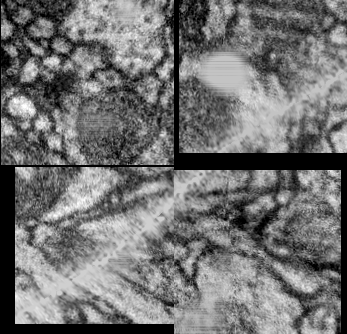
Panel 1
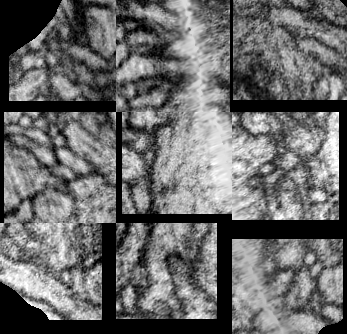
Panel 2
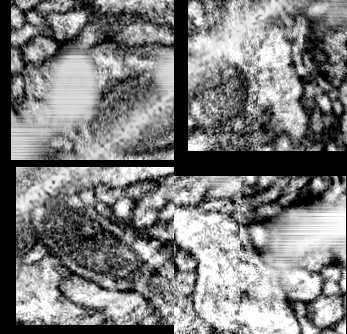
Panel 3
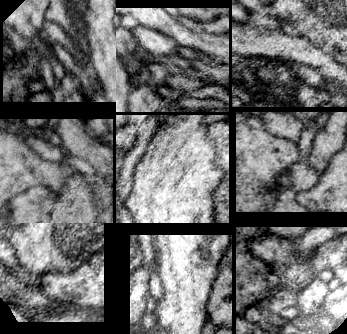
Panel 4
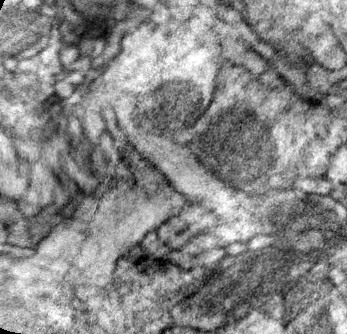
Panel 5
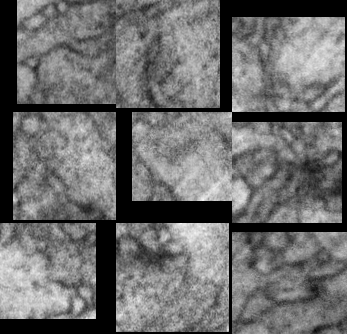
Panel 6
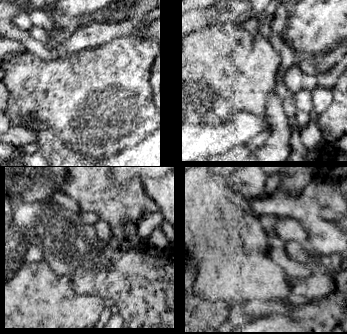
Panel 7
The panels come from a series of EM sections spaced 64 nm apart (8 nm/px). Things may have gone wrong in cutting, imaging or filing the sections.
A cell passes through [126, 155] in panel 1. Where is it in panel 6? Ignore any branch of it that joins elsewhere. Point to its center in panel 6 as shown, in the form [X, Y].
[118, 93]

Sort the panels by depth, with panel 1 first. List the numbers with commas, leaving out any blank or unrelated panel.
1, 3, 5, 7, 6, 2, 4

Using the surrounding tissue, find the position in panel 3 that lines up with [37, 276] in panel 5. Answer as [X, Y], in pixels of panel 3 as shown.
[266, 330]

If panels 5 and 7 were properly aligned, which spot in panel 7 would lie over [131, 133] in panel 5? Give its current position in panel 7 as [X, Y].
[226, 145]

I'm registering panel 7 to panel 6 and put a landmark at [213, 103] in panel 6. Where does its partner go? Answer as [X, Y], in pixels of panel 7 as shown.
[232, 102]

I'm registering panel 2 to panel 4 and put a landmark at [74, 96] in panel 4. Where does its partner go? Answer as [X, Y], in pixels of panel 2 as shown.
[69, 120]

